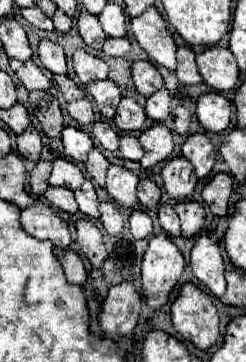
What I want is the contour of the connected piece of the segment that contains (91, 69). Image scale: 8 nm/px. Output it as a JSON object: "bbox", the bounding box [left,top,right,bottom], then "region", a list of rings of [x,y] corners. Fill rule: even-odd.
{"bbox":[73,49,109,85],"region":[[[85,49],[75,51],[73,69],[75,69],[75,73],[83,85],[87,85],[89,81],[95,81],[95,79],[107,79],[107,73],[109,73],[107,63],[99,57],[87,53]]]}

